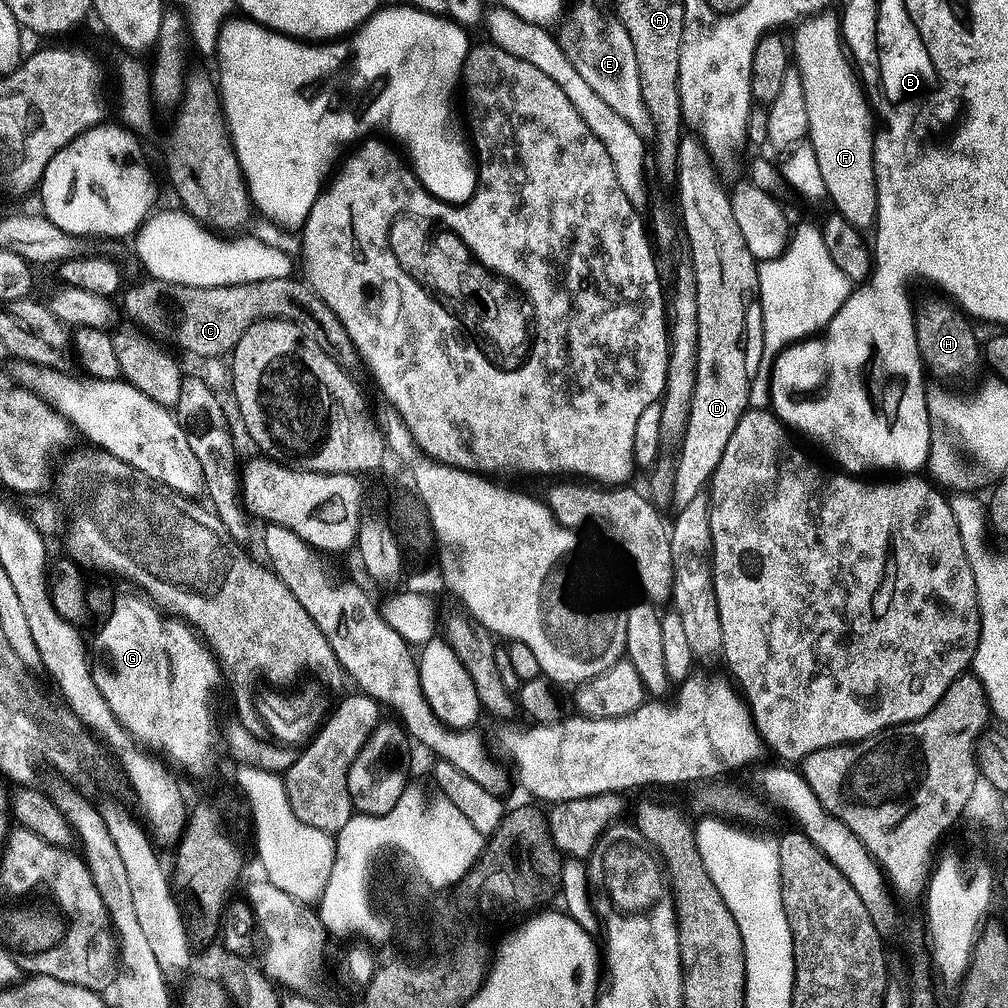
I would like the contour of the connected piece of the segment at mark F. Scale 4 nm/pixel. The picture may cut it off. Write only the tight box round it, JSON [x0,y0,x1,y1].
[790,14,878,229]

